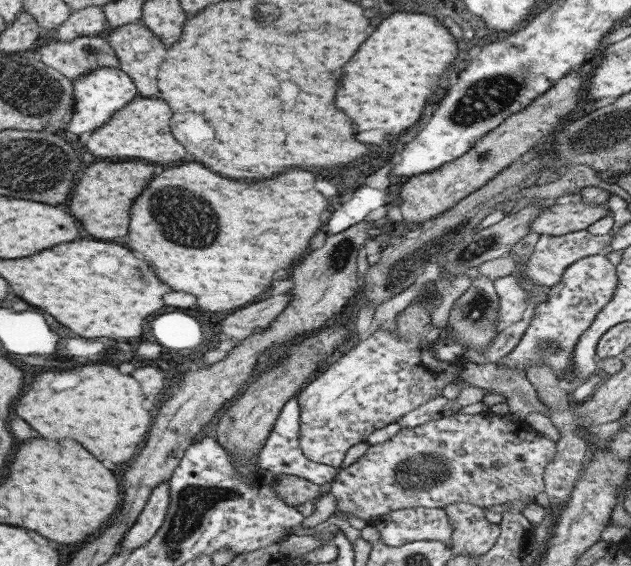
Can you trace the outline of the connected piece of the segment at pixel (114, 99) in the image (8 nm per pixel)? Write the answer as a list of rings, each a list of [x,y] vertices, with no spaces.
[[[96,67],[72,81],[75,95],[74,110],[64,133],[70,132],[77,136],[99,129],[110,117],[114,117],[139,94],[134,81],[120,68]]]

